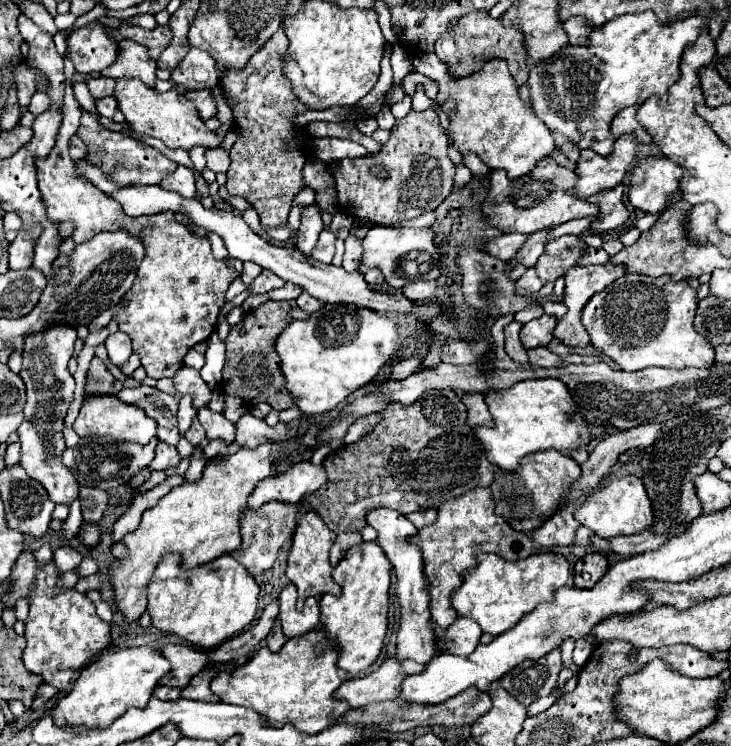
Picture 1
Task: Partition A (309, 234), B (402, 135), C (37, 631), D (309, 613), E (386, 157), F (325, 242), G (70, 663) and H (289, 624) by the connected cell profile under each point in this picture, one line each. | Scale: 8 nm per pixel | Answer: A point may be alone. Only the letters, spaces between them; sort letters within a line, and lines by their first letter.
A
B E
C G
D H
F

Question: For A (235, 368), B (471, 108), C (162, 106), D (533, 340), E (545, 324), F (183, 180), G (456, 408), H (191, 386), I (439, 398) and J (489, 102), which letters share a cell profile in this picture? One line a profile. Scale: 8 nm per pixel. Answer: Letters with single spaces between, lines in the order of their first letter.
A
B J
C
D E
F
G I
H

